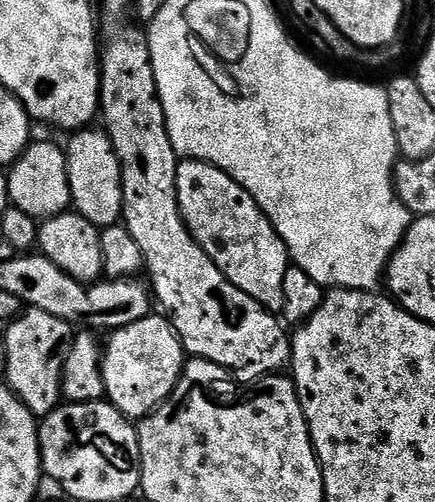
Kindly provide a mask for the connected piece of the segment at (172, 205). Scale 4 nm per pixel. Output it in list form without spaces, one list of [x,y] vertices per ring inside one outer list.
[[[128,26],[125,30],[120,30],[108,42],[108,47],[103,47],[102,57],[100,60],[100,109],[102,111],[103,129],[106,131],[108,138],[114,144],[116,155],[120,161],[120,171],[122,172],[122,180],[124,181],[124,212],[122,215],[123,225],[128,227],[130,236],[134,236],[134,240],[138,243],[138,248],[142,248],[144,253],[144,264],[147,273],[152,273],[152,290],[156,293],[156,298],[169,310],[172,326],[176,330],[176,335],[180,337],[180,341],[184,343],[185,355],[192,358],[205,358],[208,362],[218,364],[223,370],[231,372],[237,383],[255,384],[261,378],[276,376],[281,373],[280,370],[289,365],[292,360],[292,340],[289,331],[282,325],[281,319],[277,317],[271,310],[267,310],[262,304],[258,304],[258,300],[254,300],[250,296],[246,296],[246,292],[242,292],[242,288],[238,288],[234,284],[230,284],[230,280],[218,268],[218,264],[214,264],[214,260],[210,260],[210,256],[204,249],[196,243],[194,236],[188,231],[188,226],[184,222],[184,217],[180,215],[180,205],[178,204],[178,192],[176,191],[176,167],[178,165],[178,155],[174,152],[174,148],[170,144],[170,136],[166,128],[166,120],[162,112],[162,104],[158,96],[158,88],[154,80],[154,68],[152,67],[152,57],[150,56],[150,48],[148,47],[148,36],[143,29]]]

